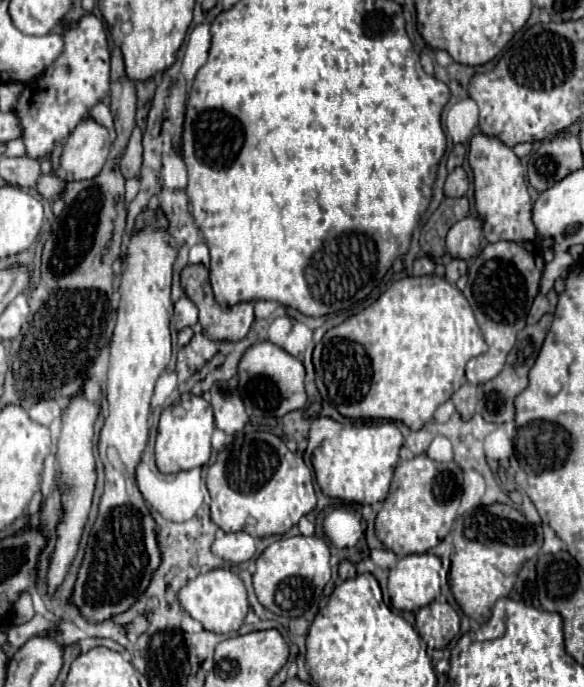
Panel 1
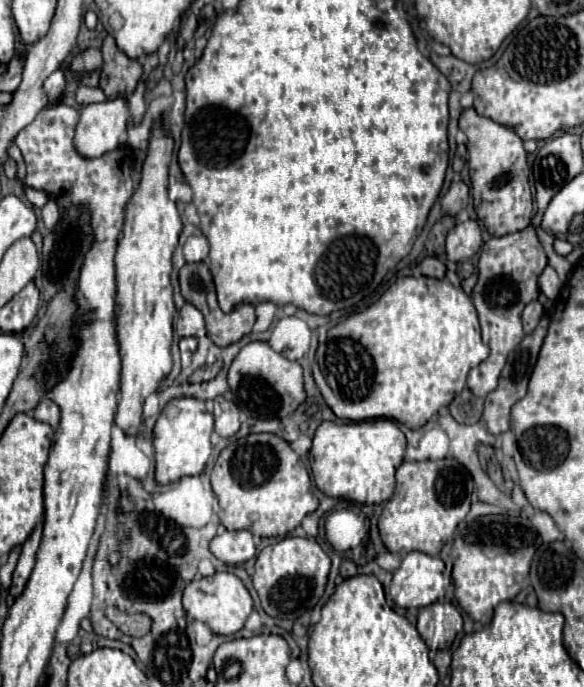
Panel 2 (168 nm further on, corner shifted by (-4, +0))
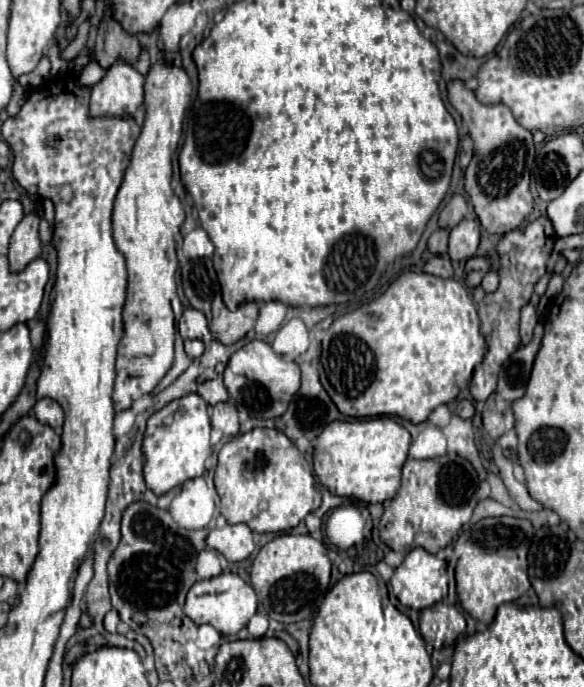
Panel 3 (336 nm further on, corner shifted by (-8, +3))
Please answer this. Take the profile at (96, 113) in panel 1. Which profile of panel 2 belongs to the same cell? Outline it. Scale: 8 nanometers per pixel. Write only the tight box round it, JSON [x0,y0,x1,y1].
[76,85,106,105]

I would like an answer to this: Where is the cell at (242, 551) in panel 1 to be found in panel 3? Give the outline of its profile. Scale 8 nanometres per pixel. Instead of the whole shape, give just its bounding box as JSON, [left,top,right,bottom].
[206,524,254,562]

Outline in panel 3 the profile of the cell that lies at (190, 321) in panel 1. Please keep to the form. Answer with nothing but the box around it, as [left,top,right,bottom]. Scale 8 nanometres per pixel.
[178,308,208,340]

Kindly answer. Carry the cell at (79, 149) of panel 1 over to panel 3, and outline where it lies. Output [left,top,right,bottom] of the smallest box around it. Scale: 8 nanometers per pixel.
[90,60,144,116]

